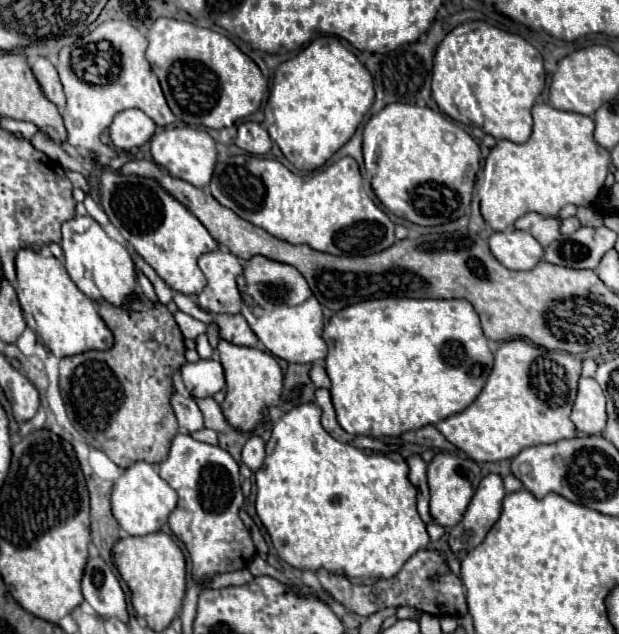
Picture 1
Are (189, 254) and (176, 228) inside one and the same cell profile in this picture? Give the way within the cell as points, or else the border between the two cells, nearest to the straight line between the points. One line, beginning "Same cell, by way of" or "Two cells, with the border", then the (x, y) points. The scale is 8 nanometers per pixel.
Same cell, by way of (180, 241)

